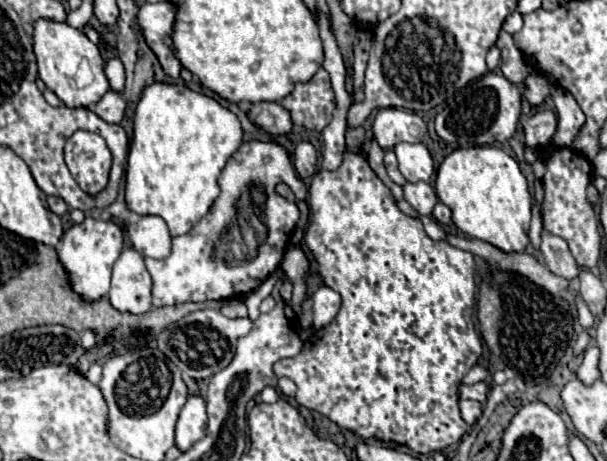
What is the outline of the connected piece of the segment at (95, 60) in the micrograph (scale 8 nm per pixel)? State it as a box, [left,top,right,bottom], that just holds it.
[33,18,109,108]

